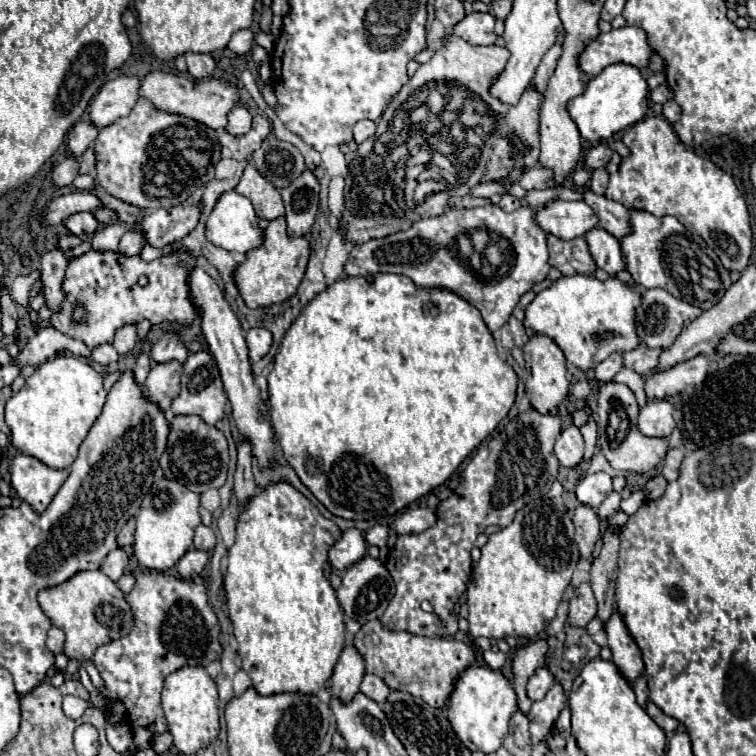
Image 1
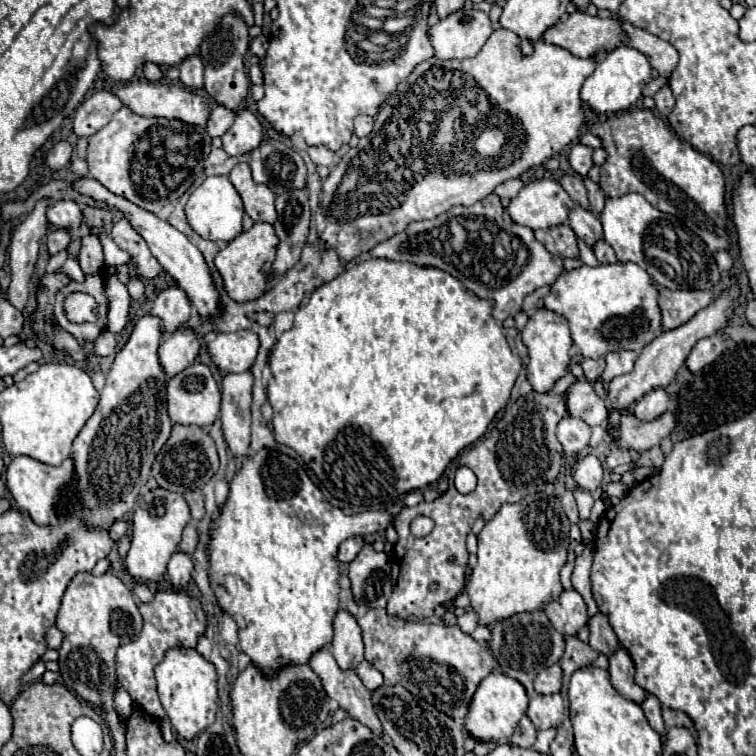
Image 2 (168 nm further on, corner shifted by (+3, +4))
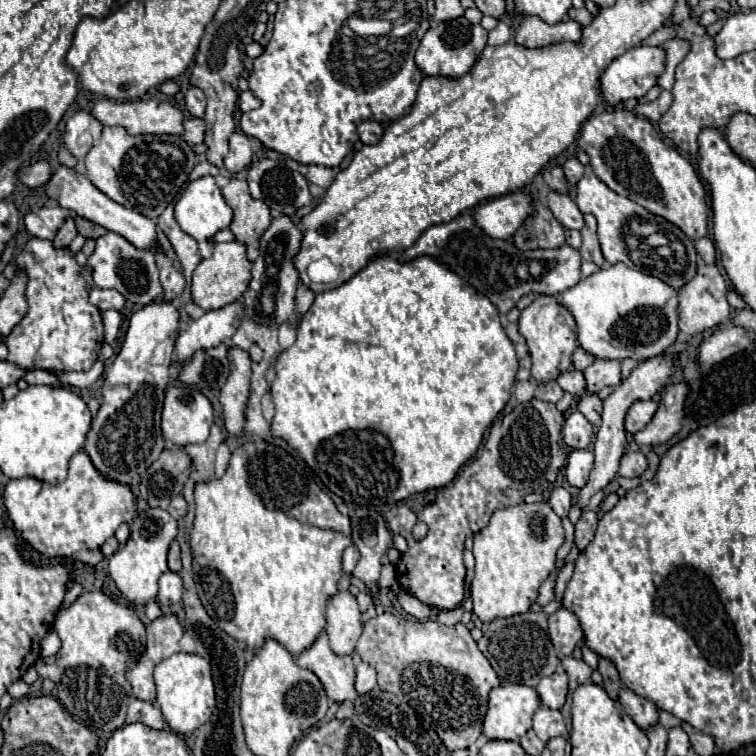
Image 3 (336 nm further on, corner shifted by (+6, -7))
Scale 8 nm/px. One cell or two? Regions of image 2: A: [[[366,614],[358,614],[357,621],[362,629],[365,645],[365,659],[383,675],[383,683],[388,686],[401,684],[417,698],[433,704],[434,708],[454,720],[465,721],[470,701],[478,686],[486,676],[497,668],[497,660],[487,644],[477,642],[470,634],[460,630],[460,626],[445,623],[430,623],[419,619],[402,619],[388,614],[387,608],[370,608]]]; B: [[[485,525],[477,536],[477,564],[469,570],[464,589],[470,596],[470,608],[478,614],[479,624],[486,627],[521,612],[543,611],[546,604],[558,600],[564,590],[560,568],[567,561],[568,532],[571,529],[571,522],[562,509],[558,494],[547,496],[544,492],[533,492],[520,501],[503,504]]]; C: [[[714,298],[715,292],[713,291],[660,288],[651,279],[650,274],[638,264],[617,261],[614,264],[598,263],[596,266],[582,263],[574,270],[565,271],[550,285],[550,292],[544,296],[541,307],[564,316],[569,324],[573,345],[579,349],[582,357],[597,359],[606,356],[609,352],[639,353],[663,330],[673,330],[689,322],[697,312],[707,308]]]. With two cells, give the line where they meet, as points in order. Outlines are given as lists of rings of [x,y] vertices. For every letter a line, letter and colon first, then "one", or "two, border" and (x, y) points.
A: one
B: one
C: two, border (660, 288), (658, 290), (658, 306), (660, 308), (661, 326), (663, 329)

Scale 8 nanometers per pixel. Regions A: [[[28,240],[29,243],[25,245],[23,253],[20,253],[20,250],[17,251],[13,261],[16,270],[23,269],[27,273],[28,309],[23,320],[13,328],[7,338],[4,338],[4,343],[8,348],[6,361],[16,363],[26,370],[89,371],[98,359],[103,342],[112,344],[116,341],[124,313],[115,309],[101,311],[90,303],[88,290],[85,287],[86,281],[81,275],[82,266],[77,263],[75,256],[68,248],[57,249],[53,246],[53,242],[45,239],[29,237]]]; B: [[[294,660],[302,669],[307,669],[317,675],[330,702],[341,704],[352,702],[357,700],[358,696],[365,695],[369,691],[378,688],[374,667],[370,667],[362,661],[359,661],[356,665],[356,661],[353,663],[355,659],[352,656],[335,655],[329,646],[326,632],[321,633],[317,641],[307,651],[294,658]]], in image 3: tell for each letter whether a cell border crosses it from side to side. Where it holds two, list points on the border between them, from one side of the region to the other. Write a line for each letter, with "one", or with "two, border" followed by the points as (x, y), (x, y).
A: two, border (102, 311), (100, 316), (104, 340)
B: two, border (356, 665), (354, 688), (358, 695)

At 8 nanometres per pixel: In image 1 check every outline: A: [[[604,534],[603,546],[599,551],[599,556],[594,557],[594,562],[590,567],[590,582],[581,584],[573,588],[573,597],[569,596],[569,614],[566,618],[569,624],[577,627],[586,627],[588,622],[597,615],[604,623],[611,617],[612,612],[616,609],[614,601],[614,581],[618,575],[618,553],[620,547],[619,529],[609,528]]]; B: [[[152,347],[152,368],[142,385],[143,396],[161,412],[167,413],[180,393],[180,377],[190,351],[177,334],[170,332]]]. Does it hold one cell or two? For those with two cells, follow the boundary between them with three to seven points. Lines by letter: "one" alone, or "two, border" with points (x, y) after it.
A: two, border (589, 582), (596, 599), (597, 614)
B: two, border (152, 363), (165, 363), (169, 360), (175, 360), (182, 365)

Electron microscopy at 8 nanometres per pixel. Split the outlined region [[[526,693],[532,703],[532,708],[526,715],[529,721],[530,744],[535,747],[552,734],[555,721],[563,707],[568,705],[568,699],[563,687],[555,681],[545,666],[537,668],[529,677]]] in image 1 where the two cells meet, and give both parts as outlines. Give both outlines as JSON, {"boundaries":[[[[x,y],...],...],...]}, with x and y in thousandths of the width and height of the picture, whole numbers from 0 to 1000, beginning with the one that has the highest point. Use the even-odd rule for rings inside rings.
{"boundaries":[[[[721,881],[710,884],[706,892],[700,896],[700,901],[696,905],[697,922],[702,926],[702,930],[717,926],[726,910],[731,909],[733,903],[733,894],[726,890],[726,886]]],[[[737,901],[730,910],[726,910],[717,926],[704,930],[704,937],[696,946],[700,954],[702,988],[710,987],[730,971],[734,954],[739,950],[747,933],[751,933],[751,925],[746,918],[745,909]]]]}

